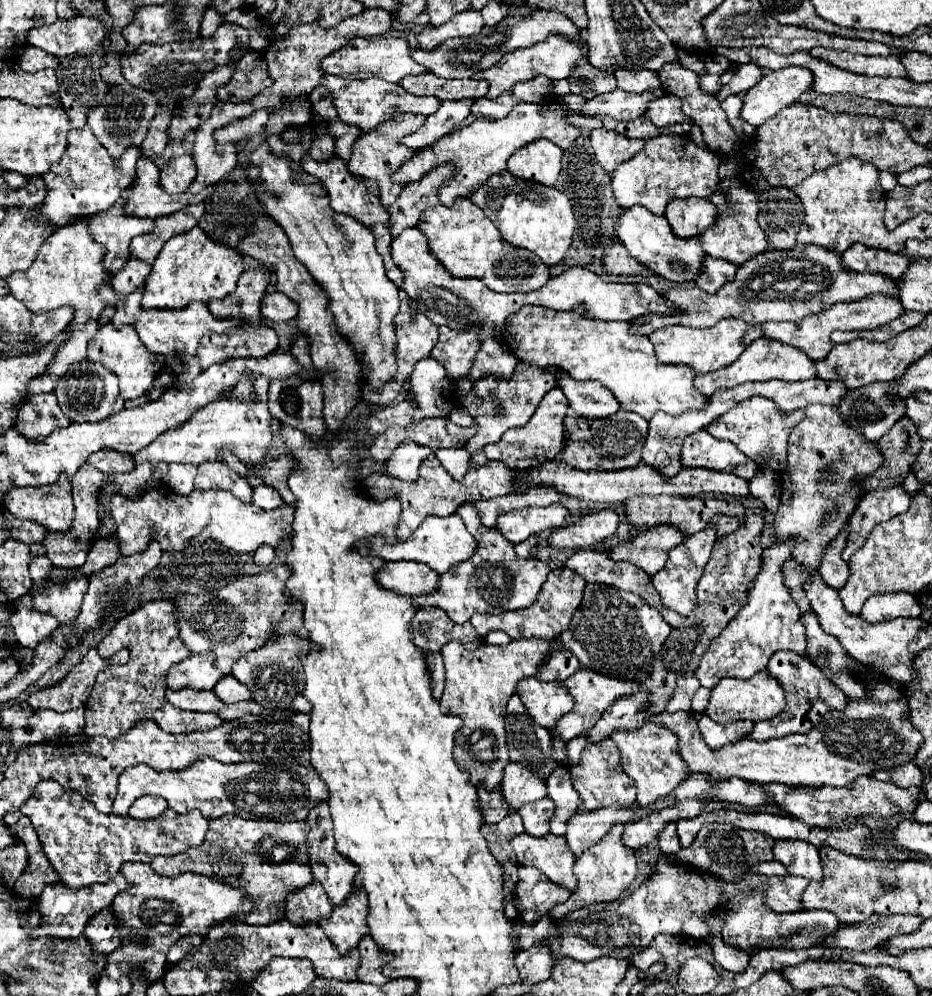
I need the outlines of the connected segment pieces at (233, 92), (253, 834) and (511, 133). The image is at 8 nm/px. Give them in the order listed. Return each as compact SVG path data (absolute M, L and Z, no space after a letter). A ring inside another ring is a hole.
M247 52L237 62L231 80L217 90L217 98L221 102L247 102L267 86L271 86L271 78L263 54Z
M225 814L225 816L221 816L221 818L215 818L213 822L209 822L211 824L211 830L207 832L207 836L205 836L205 840L203 840L203 844L201 846L190 848L187 852L177 854L175 856L156 856L150 863L151 867L157 874L162 876L176 877L186 872L192 872L197 874L202 874L208 877L219 878L219 880L223 880L233 888L243 888L243 890L247 890L247 894L255 900L255 910L253 912L249 912L245 918L237 918L237 920L243 920L243 922L247 922L247 924L271 924L271 922L279 922L279 920L283 920L285 918L285 904L287 904L287 894L291 894L291 892L295 892L295 890L303 890L303 886L309 886L311 882L313 882L313 872L311 872L311 864L309 864L309 852L307 852L307 832L309 832L309 824L307 822L273 822L273 820L243 820L243 818L239 818L239 816L235 816L235 814ZM217 862L217 866L221 866L221 870L219 872L213 871L213 863Z
M557 102L553 104L519 104L511 110L511 114L507 114L503 120L475 120L469 126L463 126L447 136L443 136L439 142L431 144L429 148L419 150L411 160L407 160L395 176L391 176L393 182L407 186L413 182L419 182L423 176L427 176L431 170L439 168L441 164L451 164L453 176L449 180L445 180L441 184L441 188L437 190L439 194L439 202L443 206L453 206L457 200L461 198L469 198L479 186L483 186L489 176L493 174L501 174L505 170L505 162L507 158L521 146L527 146L529 142L535 142L539 138L547 138L553 144L557 144L559 148L569 148L573 144L573 140L579 136L579 128L569 124L563 116L563 110Z

